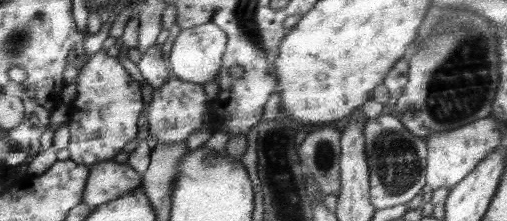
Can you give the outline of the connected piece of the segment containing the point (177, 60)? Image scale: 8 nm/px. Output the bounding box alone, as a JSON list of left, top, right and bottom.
[168,23,225,85]

